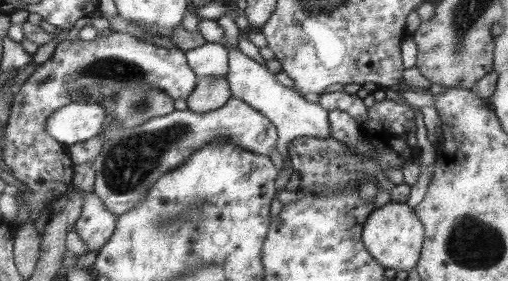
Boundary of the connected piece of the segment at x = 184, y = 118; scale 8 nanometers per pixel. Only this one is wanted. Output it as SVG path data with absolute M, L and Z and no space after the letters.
M230 97L223 107L213 111L198 114L175 110L136 127L116 129L104 141L91 163L95 173L92 191L102 200L104 208L118 217L140 202L160 176L184 163L204 144L222 139L230 140L246 151L266 156L275 147L276 126L240 99Z

